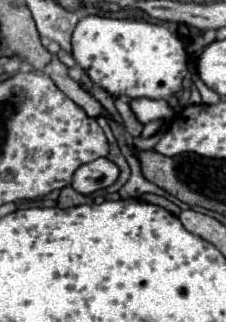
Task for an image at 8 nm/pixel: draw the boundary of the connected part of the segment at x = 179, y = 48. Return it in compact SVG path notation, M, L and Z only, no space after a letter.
M84 17L72 35L72 57L98 87L110 95L128 95L134 99L170 99L182 89L182 79L188 75L184 41L160 23L136 19Z

